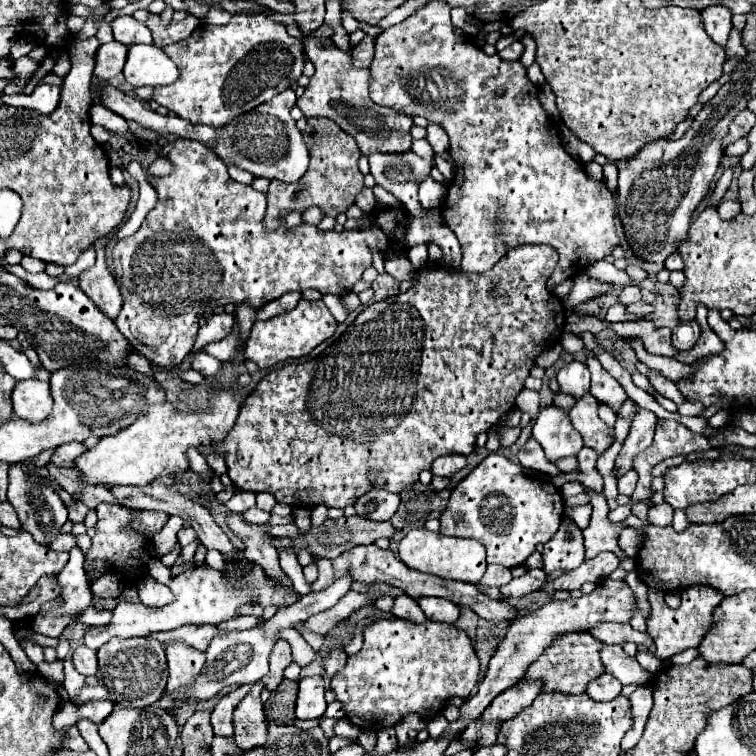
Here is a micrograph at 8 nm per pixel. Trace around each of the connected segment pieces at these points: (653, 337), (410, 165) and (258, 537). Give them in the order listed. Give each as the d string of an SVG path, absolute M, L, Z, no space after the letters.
M653 320L643 322L618 322L609 324L621 338L641 338L647 352L657 355L672 357L678 353L671 346L671 330L669 328L655 328Z
M413 152L371 154L369 166L375 182L391 192L411 216L423 216L425 210L417 200L419 184L429 176L433 158L421 158Z
M231 514L227 516L229 528L243 540L245 544L245 560L251 564L257 564L263 568L267 578L271 578L275 584L281 584L285 588L291 588L291 580L285 576L285 572L279 566L277 550L271 546L272 536L261 530L259 524L249 524L239 516Z

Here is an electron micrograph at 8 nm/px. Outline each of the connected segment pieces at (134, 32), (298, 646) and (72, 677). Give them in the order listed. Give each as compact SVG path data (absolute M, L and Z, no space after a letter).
M117 16L111 22L111 30L117 42L131 46L131 44L153 44L151 32L145 24L137 22L133 16Z
M285 628L279 632L281 638L289 640L291 644L293 661L296 662L301 668L307 666L313 658L315 658L315 652L313 648L303 640L303 636L295 630L295 628Z
M65 660L65 682L63 682L63 686L69 692L73 706L77 706L77 696L81 694L83 684L85 684L85 678L75 670L71 660Z

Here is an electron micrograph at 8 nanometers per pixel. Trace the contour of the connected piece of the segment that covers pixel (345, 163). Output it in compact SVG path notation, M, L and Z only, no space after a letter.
M307 118L307 128L303 132L303 142L307 144L311 162L309 170L299 182L283 184L279 180L271 180L267 190L267 214L265 228L269 232L277 230L283 222L281 218L289 212L303 212L311 206L319 206L327 216L337 218L347 212L347 208L355 202L355 196L363 190L363 174L357 168L357 160L361 156L353 136L343 132L339 124L329 118Z

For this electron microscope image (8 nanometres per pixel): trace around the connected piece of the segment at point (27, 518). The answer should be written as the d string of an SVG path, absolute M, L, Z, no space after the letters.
M13 464L9 466L9 492L7 500L13 504L17 518L21 522L21 528L29 532L39 544L49 546L53 540L61 536L61 526L67 522L67 508L61 502L61 498L47 486L39 482L37 476L27 476L33 472L33 464Z

